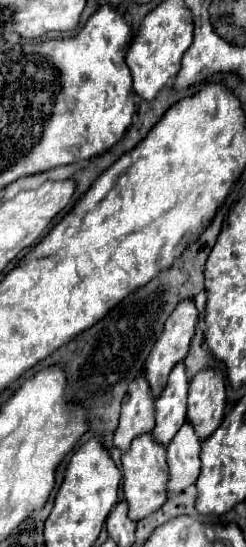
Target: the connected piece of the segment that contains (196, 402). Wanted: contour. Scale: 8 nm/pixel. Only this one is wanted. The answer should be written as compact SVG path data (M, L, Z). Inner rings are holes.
M202 369L190 381L188 421L192 421L200 439L218 429L226 407L226 385L222 369Z

